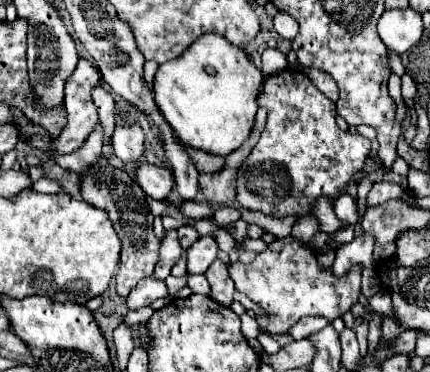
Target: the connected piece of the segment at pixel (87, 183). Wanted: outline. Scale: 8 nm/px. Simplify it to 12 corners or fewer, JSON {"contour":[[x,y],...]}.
{"contour":[[105,156],[81,178],[83,200],[109,212],[123,242],[125,298],[153,274],[159,240],[141,186]]}

